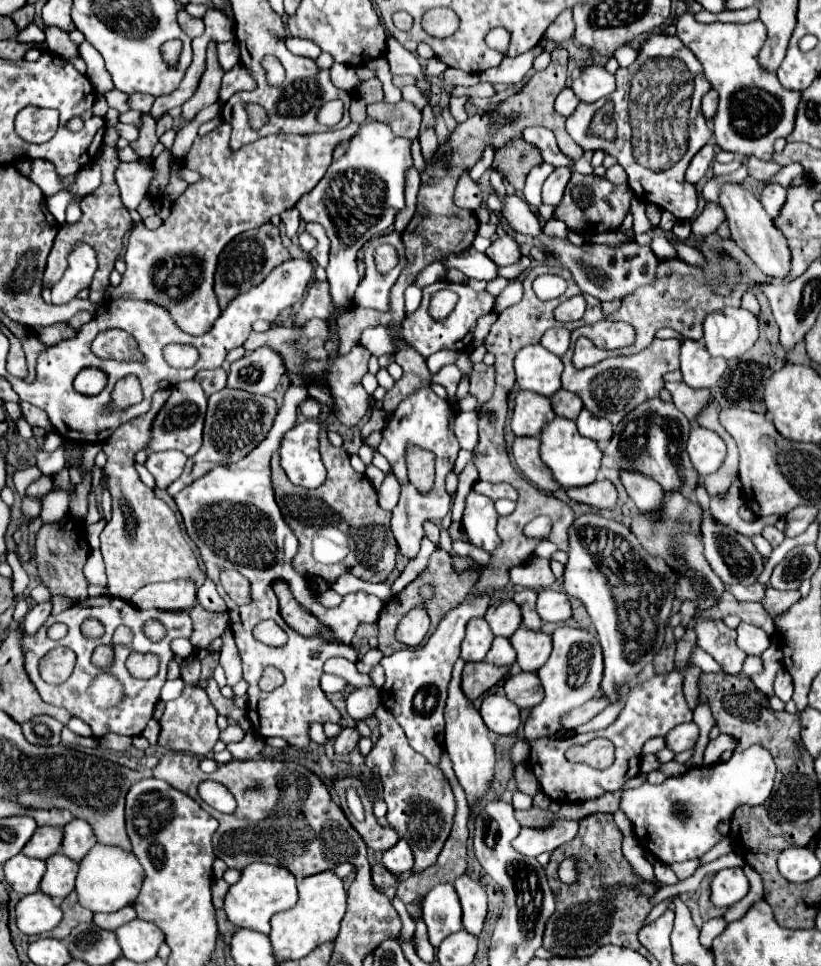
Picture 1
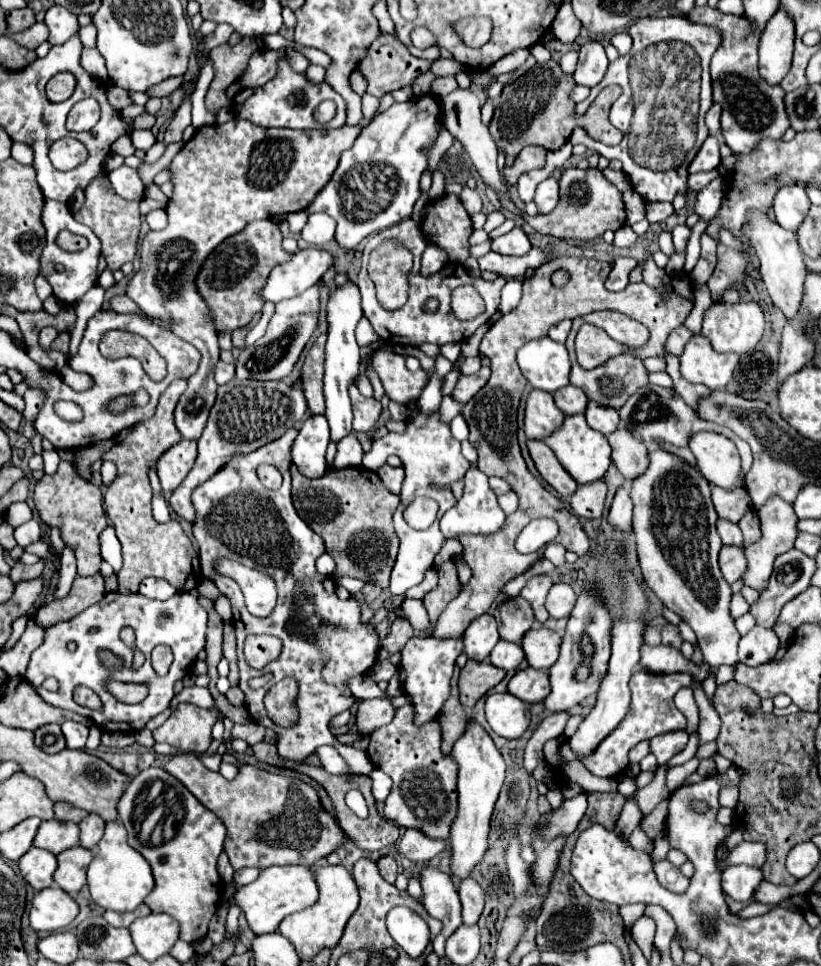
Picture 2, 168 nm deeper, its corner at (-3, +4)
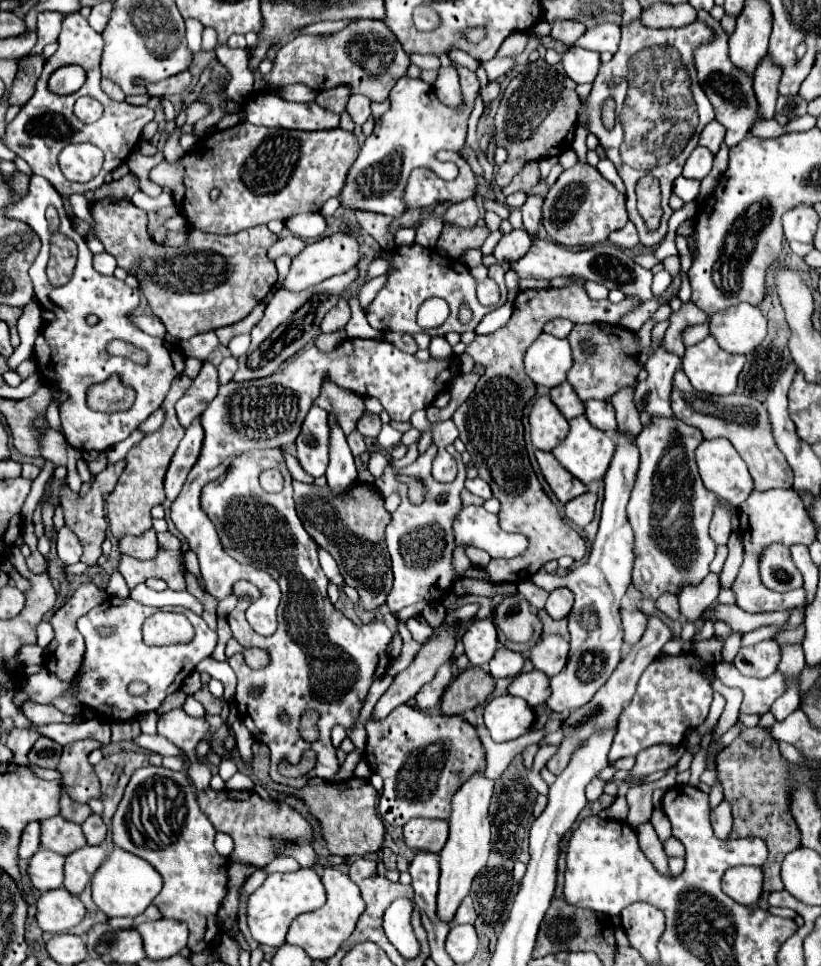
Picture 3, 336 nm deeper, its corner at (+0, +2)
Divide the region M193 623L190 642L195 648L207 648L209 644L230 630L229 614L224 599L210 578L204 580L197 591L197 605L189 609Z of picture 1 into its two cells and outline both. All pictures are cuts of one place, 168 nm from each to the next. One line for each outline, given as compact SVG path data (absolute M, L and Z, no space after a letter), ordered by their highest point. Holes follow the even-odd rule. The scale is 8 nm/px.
M210 578L204 580L197 591L197 604L211 612L227 612L224 599L218 594L217 586Z
M197 604L189 609L189 616L193 623L193 633L189 639L197 649L207 648L214 639L230 630L227 612L207 611Z

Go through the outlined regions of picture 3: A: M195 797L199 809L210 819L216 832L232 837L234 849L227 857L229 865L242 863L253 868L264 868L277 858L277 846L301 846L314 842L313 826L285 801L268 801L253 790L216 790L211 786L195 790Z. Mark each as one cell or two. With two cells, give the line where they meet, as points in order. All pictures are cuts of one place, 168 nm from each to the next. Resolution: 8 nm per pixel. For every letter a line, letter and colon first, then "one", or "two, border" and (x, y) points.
A: one

